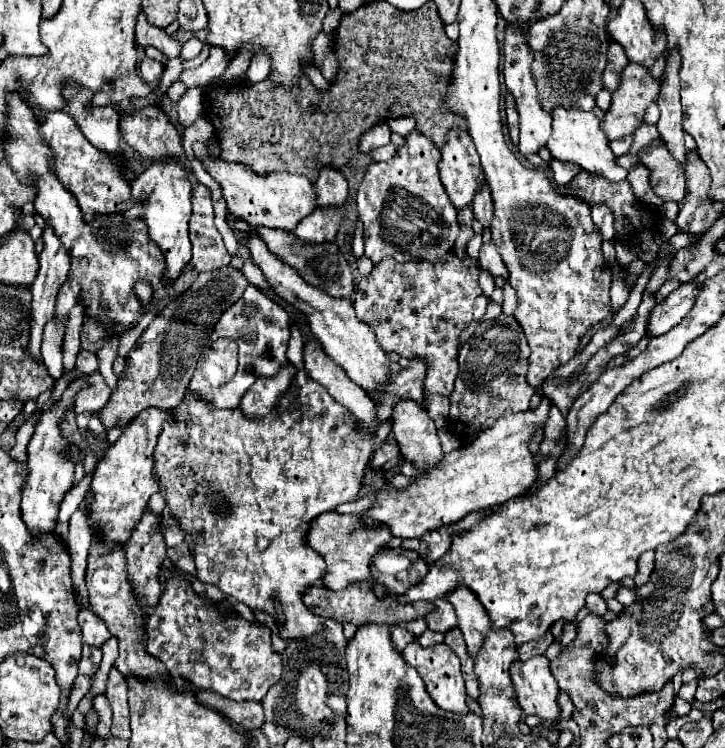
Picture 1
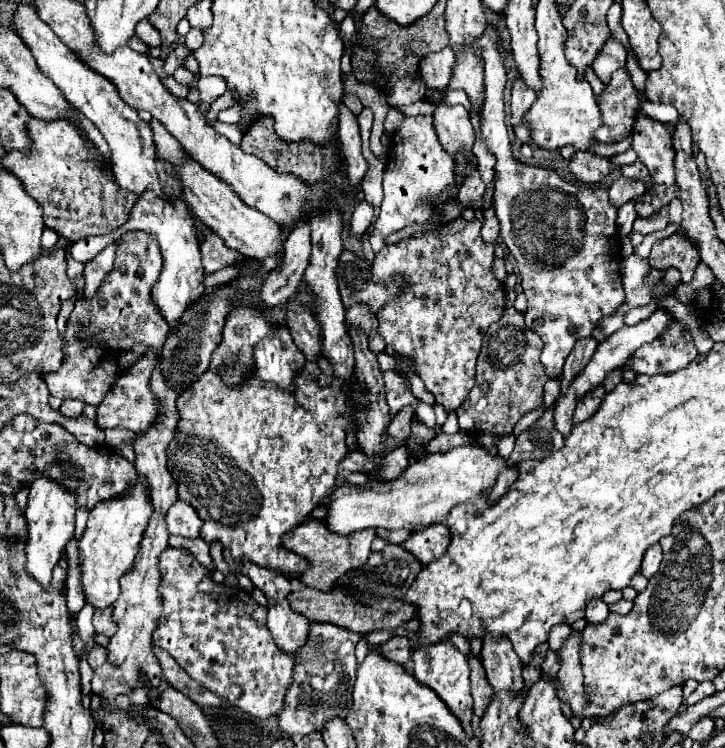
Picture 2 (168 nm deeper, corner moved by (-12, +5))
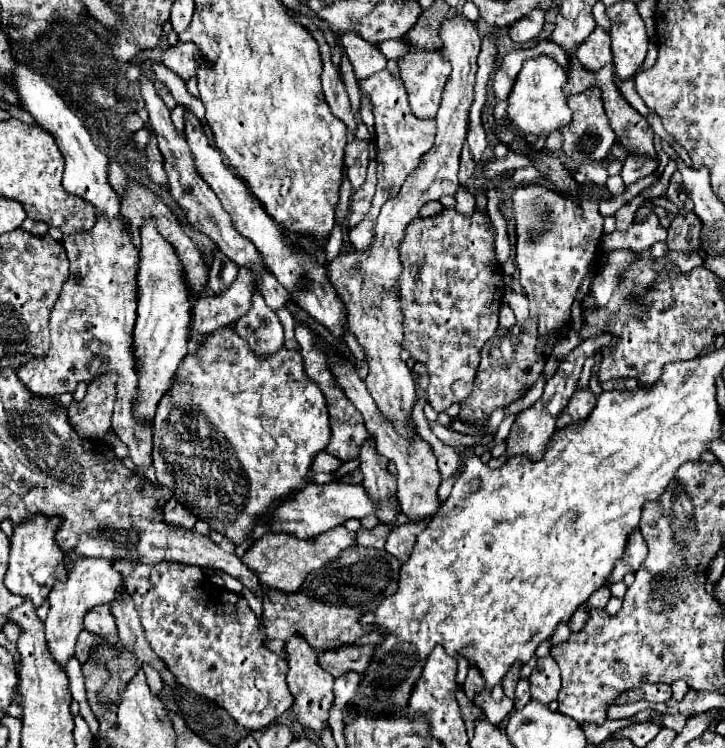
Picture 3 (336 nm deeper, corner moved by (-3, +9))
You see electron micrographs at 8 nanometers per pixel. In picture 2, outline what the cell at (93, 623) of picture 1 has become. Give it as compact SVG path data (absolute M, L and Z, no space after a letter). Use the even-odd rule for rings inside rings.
M106 607L102 611L96 611L94 617L92 617L92 625L98 633L104 633L104 635L114 635L116 633L116 623L112 619L112 607Z

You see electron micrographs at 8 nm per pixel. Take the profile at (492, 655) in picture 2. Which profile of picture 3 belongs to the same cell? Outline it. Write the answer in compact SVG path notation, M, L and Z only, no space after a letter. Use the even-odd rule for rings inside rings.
M495 685L491 691L483 689L481 693L475 695L473 701L485 711L487 719L495 725L499 725L513 711L513 703L511 703L511 699L505 697L501 685Z

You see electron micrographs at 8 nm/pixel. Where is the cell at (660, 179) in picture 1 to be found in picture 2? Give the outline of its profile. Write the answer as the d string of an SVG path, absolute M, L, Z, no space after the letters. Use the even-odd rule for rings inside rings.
M640 111L632 129L632 149L648 167L652 183L672 187L674 181L674 147L664 123L650 119Z

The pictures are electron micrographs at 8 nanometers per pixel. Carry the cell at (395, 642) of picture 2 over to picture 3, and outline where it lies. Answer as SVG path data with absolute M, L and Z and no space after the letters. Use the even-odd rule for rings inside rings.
M343 645L337 649L329 649L319 655L319 663L335 677L345 671L357 671L359 675L371 665L377 645Z

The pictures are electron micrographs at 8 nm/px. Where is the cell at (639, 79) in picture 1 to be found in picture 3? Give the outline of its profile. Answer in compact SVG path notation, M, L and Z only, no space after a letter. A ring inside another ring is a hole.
M593 87L589 91L579 93L579 95L571 95L569 97L569 103L571 103L571 111L573 111L573 121L571 121L571 127L565 127L561 131L563 137L565 137L565 141L563 141L565 155L573 163L577 163L577 165L595 163L595 161L605 159L609 155L613 143L615 143L615 133L611 131L609 119L607 119L605 109L603 109L601 89L599 87Z

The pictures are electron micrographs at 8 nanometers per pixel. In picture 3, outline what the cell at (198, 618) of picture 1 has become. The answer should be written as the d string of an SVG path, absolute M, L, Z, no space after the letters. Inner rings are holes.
M117 559L115 569L123 575L127 593L131 595L139 611L145 629L145 639L149 641L151 649L167 663L169 671L175 673L177 681L183 687L211 701L217 701L217 705L227 709L227 713L247 729L267 727L291 707L293 695L287 691L285 683L287 661L265 647L259 633L257 617L243 595L211 585L203 569L197 565L185 565L177 561L163 561L151 565L137 561L133 563L129 559Z

